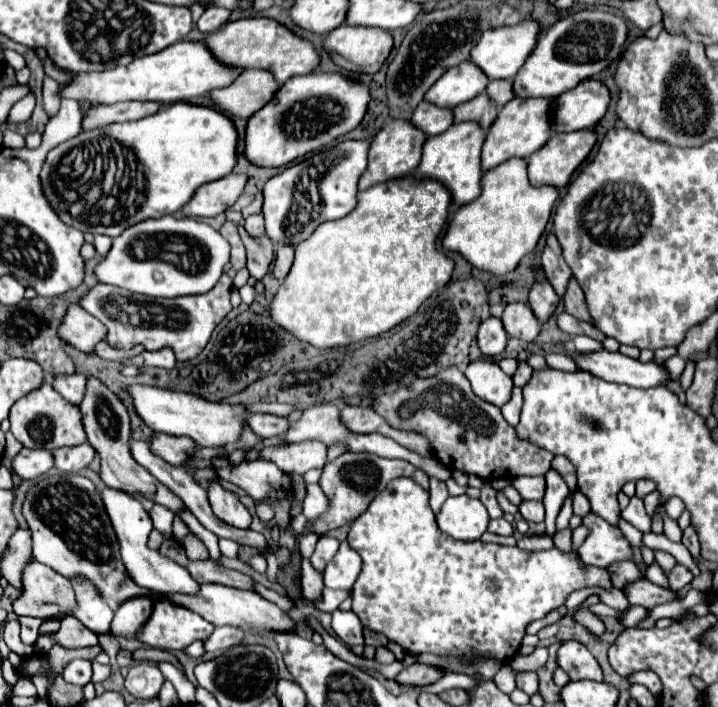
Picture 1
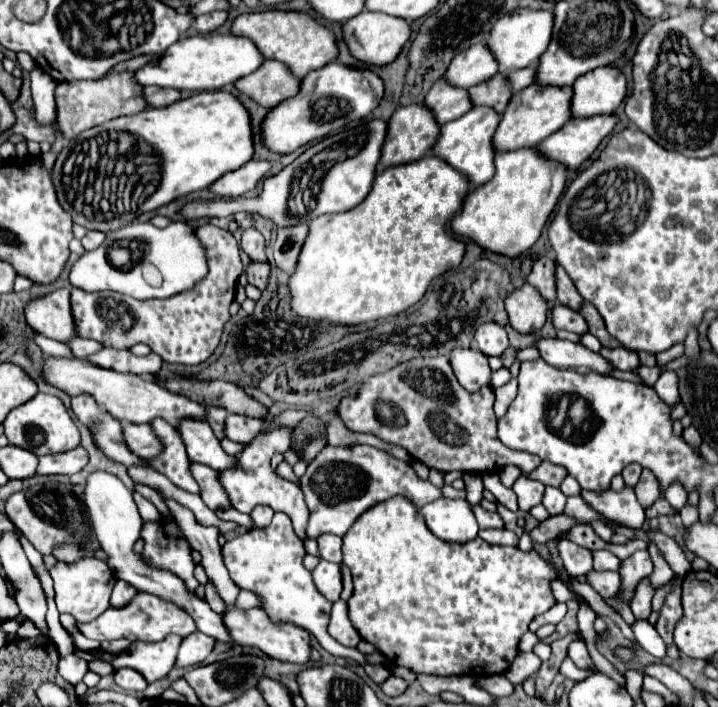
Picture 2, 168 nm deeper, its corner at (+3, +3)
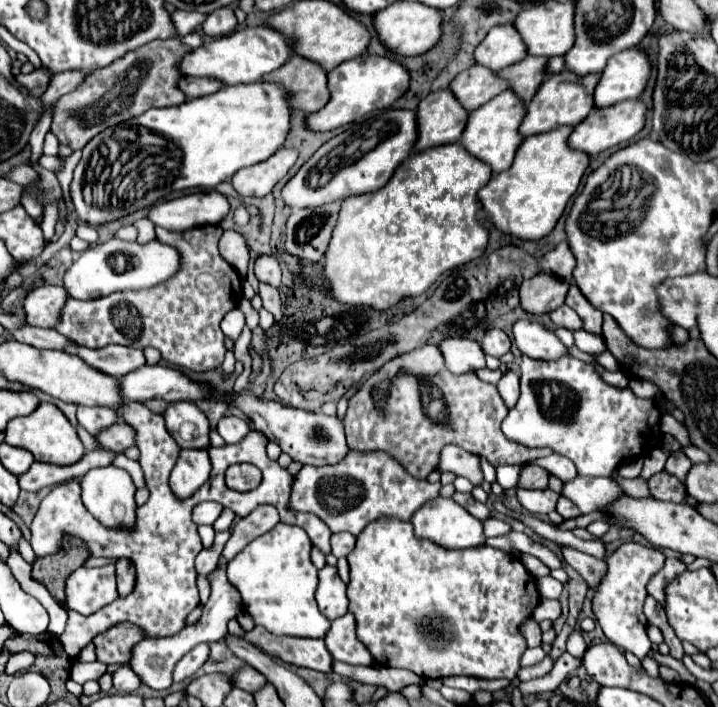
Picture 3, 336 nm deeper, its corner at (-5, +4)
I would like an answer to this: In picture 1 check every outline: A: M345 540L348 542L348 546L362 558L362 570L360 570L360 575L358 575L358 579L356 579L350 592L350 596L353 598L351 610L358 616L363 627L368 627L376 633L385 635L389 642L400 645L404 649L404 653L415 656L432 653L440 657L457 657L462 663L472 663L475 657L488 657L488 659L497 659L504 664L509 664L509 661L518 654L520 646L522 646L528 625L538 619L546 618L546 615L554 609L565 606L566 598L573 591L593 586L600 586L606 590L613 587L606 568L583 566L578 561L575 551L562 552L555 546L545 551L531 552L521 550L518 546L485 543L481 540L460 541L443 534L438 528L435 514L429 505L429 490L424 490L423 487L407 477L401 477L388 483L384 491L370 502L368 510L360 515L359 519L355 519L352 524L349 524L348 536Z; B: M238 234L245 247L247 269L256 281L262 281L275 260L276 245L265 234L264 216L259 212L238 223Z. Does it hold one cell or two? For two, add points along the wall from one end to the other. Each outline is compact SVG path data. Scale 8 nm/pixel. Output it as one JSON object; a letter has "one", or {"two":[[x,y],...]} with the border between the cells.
{"A":"one","B":{"two":[[244,225],[245,231],[251,236],[265,234]]}}

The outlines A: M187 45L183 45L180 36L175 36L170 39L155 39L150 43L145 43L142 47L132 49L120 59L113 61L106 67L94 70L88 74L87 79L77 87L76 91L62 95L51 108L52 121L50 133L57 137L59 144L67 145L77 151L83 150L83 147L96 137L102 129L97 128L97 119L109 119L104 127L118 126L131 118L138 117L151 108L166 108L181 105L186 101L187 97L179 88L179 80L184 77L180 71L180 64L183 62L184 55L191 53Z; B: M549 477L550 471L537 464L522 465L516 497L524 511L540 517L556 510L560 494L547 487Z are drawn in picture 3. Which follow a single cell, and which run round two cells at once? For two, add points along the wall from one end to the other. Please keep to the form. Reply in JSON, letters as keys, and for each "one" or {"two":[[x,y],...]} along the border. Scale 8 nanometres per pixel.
{"A":"one","B":{"two":[[517,488],[532,489],[547,488]]}}

